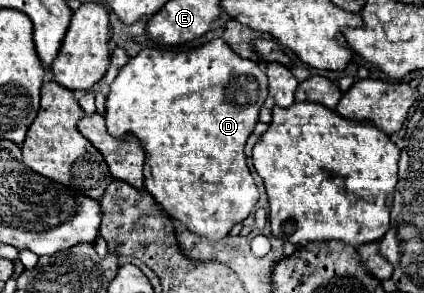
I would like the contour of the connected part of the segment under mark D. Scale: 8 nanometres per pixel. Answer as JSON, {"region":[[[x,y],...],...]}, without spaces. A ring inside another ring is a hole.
{"region":[[[214,39],[206,45],[200,45],[200,47],[194,47],[194,49],[186,49],[186,51],[172,51],[172,49],[142,49],[136,57],[132,57],[118,73],[118,77],[112,81],[110,85],[110,93],[108,93],[108,101],[106,101],[106,113],[104,113],[104,119],[106,119],[106,127],[110,131],[110,135],[114,137],[122,137],[124,133],[132,133],[140,139],[142,147],[144,147],[144,153],[146,153],[146,163],[144,163],[144,185],[148,189],[148,193],[162,205],[162,209],[178,219],[180,223],[184,223],[192,233],[200,235],[200,237],[206,237],[210,241],[220,241],[222,237],[226,237],[230,233],[230,229],[244,221],[256,201],[258,201],[258,187],[254,183],[254,177],[246,165],[246,155],[244,155],[244,145],[246,145],[246,139],[250,137],[256,121],[258,121],[258,111],[260,111],[260,105],[266,101],[266,95],[268,95],[268,79],[266,79],[266,73],[258,67],[256,61],[250,61],[250,59],[242,59],[238,53],[234,53],[222,39]]]}

